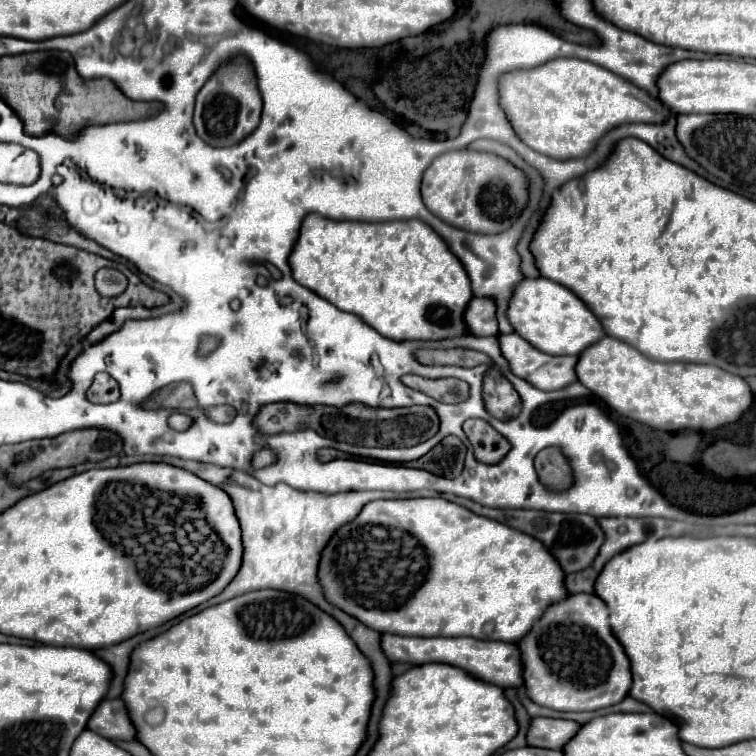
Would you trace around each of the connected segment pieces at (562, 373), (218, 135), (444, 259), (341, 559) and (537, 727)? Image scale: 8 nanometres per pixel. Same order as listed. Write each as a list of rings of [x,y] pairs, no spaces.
[[[500,333],[498,335],[498,341],[500,341],[500,349],[502,349],[502,355],[504,359],[508,361],[510,365],[510,371],[528,381],[530,385],[542,389],[542,391],[556,391],[556,389],[562,389],[570,383],[576,381],[576,373],[574,373],[574,367],[576,367],[576,361],[578,357],[572,357],[572,355],[564,355],[564,357],[554,357],[554,355],[548,355],[548,353],[542,353],[538,349],[534,349],[528,341],[524,341],[520,335],[516,333]]]
[[[234,59],[232,65],[220,67],[200,89],[194,109],[194,127],[202,141],[212,147],[230,147],[246,139],[260,123],[262,99],[256,89],[254,69],[246,59]]]
[[[318,213],[304,217],[298,239],[288,257],[294,281],[308,287],[316,295],[324,297],[342,311],[356,313],[380,335],[404,341],[436,341],[446,337],[466,335],[464,311],[472,299],[472,289],[468,275],[460,261],[450,253],[444,239],[424,221],[386,221],[386,223],[360,223],[360,221],[334,221]]]
[[[426,497],[426,499],[388,499],[388,501],[372,501],[364,505],[364,509],[348,521],[348,525],[342,525],[336,529],[336,533],[330,537],[328,545],[324,545],[320,553],[320,565],[318,565],[318,581],[324,589],[326,601],[330,601],[334,607],[342,609],[350,617],[358,619],[360,623],[368,625],[370,629],[376,629],[378,633],[396,633],[396,635],[416,635],[416,637],[476,637],[476,639],[494,639],[494,641],[512,641],[518,643],[534,625],[534,621],[540,619],[544,609],[556,601],[566,599],[568,591],[564,587],[564,573],[560,565],[556,565],[556,559],[548,555],[548,549],[540,545],[540,541],[526,537],[526,533],[520,533],[516,529],[510,529],[504,523],[496,523],[492,519],[480,517],[456,503],[450,503],[440,497]]]
[[[534,717],[530,721],[530,729],[526,733],[526,743],[530,747],[562,749],[576,735],[578,729],[580,729],[580,725],[574,721]]]

